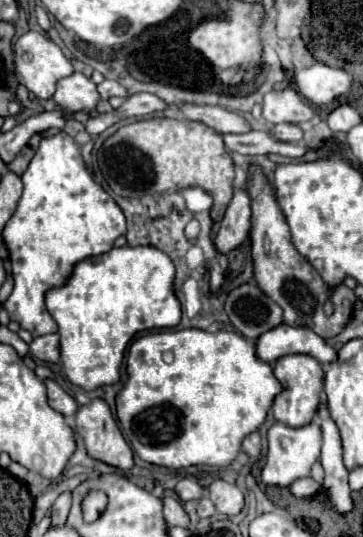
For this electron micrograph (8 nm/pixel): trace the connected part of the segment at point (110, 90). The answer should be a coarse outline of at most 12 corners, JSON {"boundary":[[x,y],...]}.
{"boundary":[[116,80],[98,84],[102,100],[112,96],[128,96],[126,88]]}

